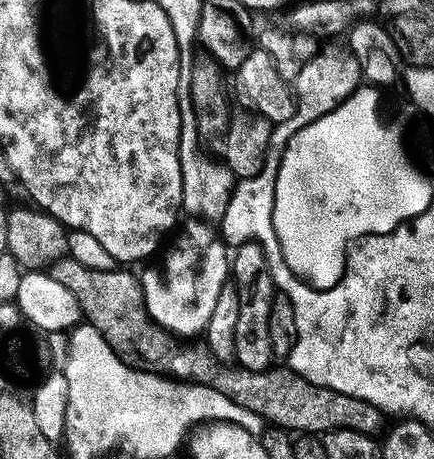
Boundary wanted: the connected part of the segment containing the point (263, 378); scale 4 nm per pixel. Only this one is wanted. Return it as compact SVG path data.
M62 257L56 259L47 272L75 295L84 322L94 326L102 334L103 340L111 345L114 353L132 368L219 389L219 393L231 397L235 405L255 413L266 424L274 423L277 427L286 427L289 431L297 431L296 433L355 429L364 435L376 436L382 430L382 411L367 401L347 399L343 395L334 395L328 389L312 387L288 369L247 371L241 365L222 366L213 360L205 345L180 347L177 344L180 342L174 336L162 333L151 321L145 312L142 280L129 271L132 270L87 269L79 265L79 261Z

